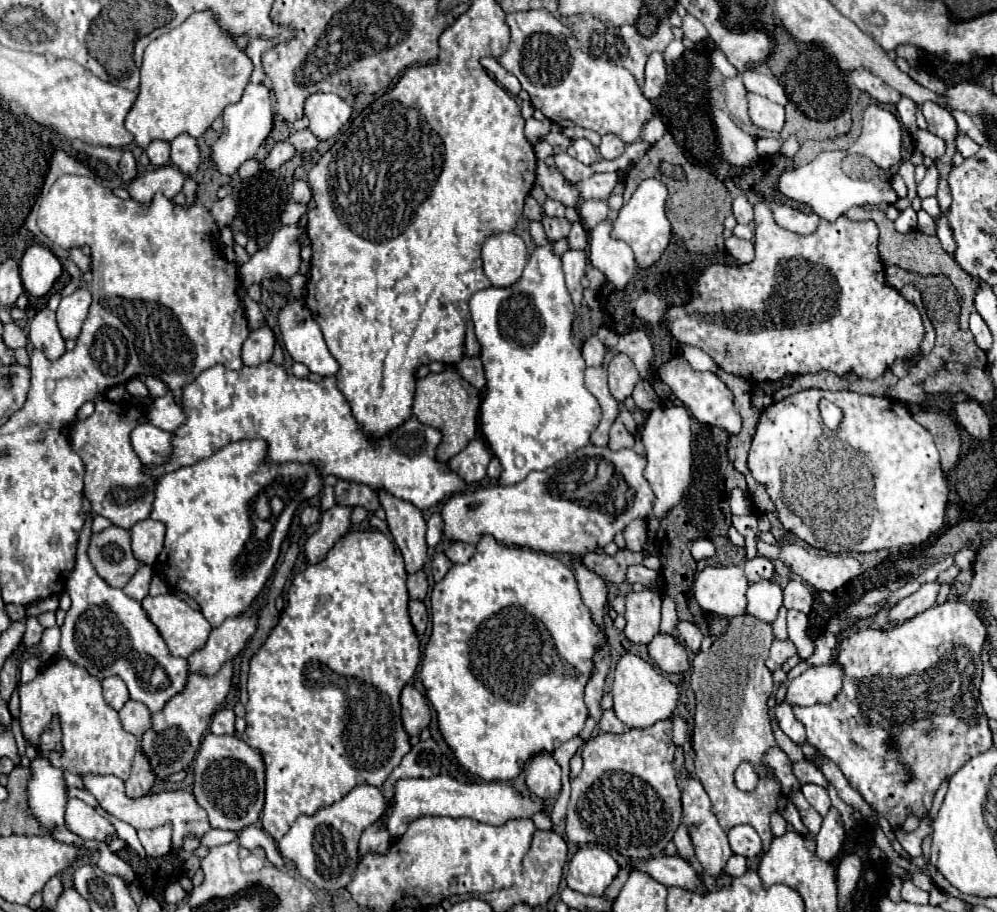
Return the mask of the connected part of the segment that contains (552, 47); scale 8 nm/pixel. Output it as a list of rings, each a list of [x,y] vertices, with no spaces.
[[[547,9],[509,13],[507,23],[511,27],[511,43],[507,53],[499,57],[499,63],[521,81],[521,87],[529,93],[535,109],[539,109],[547,119],[551,119],[559,127],[567,127],[567,119],[569,119],[579,127],[597,131],[599,135],[617,133],[625,143],[633,143],[639,139],[643,125],[653,117],[653,105],[639,89],[631,71],[581,51],[575,45],[573,33]]]

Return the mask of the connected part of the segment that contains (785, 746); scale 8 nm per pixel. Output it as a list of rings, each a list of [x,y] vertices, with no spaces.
[[[772,695],[768,699],[769,718],[777,744],[779,747],[781,747],[781,749],[783,749],[783,751],[785,751],[785,753],[787,753],[787,756],[791,759],[792,762],[800,761],[804,759],[802,749],[796,745],[789,737],[787,737],[787,735],[785,735],[785,733],[783,733],[779,727],[776,715],[773,710],[775,703],[776,697],[775,695]]]

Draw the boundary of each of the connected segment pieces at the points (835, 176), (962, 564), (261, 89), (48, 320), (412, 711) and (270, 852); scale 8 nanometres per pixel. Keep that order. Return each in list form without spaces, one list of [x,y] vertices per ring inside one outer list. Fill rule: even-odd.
[[[821,151],[813,161],[785,169],[779,177],[779,191],[795,201],[801,201],[809,205],[819,217],[827,221],[835,221],[839,215],[847,213],[847,209],[859,205],[879,205],[889,203],[893,205],[897,201],[897,193],[893,191],[891,183],[887,181],[865,181],[865,179],[849,179],[841,171],[841,159],[847,155],[847,151]]]
[[[965,549],[965,551],[959,551],[957,555],[955,555],[955,563],[957,563],[957,567],[963,571],[963,569],[971,569],[973,567],[973,557],[975,557],[975,553],[973,551],[969,551],[969,549]]]
[[[249,83],[243,97],[241,97],[241,101],[229,105],[223,111],[223,121],[225,121],[225,127],[223,127],[221,137],[211,147],[211,151],[213,151],[211,157],[213,157],[213,161],[215,161],[215,165],[221,173],[233,175],[247,159],[257,155],[259,147],[265,143],[267,135],[273,129],[275,115],[273,115],[271,89],[265,83]]]
[[[41,309],[31,319],[29,325],[29,341],[35,349],[41,349],[47,359],[59,359],[65,353],[65,339],[59,333],[55,313],[51,309]]]
[[[407,685],[401,693],[401,717],[409,737],[417,737],[431,721],[431,707],[413,685]]]
[[[249,825],[249,827],[245,827],[243,831],[239,831],[239,845],[245,847],[245,849],[263,847],[265,853],[267,853],[267,859],[269,859],[275,867],[283,867],[283,857],[279,855],[273,837],[269,837],[261,827]]]

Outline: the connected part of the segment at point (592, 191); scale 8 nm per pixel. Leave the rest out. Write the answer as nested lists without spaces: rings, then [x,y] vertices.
[[[597,173],[597,175],[577,183],[579,195],[581,195],[581,199],[603,199],[603,197],[609,197],[613,187],[617,185],[617,181],[619,181],[617,173]]]

